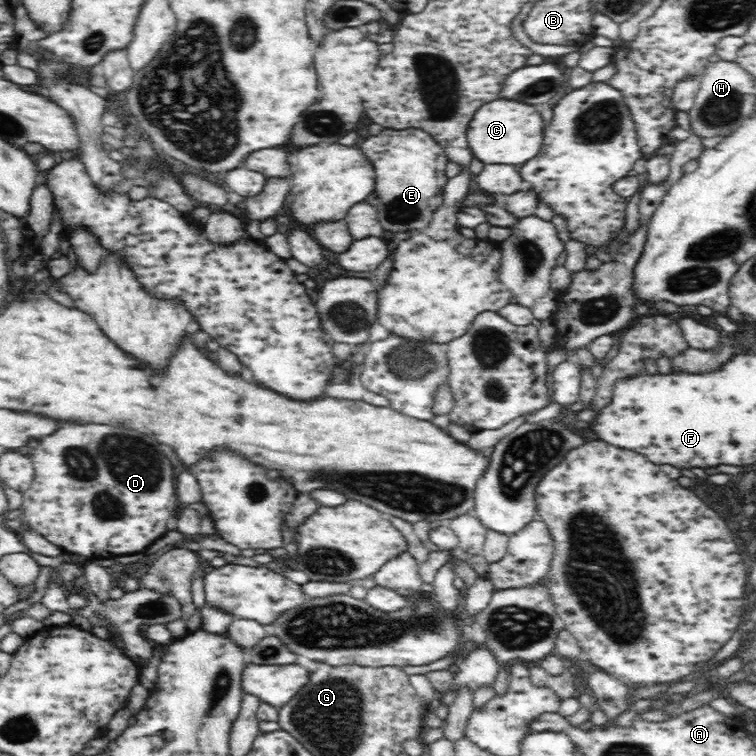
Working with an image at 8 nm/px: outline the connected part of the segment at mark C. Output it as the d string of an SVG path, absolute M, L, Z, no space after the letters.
M504 97L487 102L472 117L467 133L469 149L482 162L522 166L540 154L544 141L544 120L536 106Z

